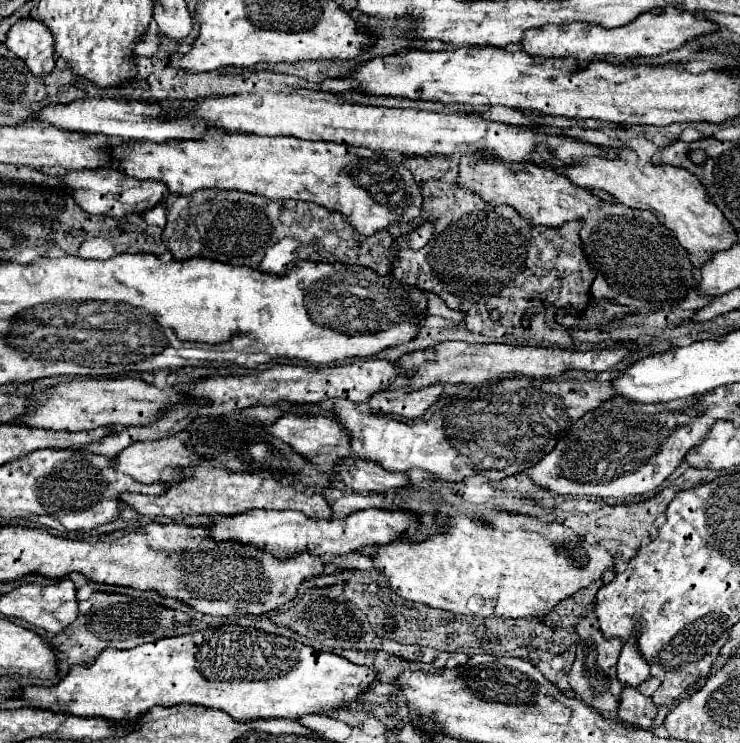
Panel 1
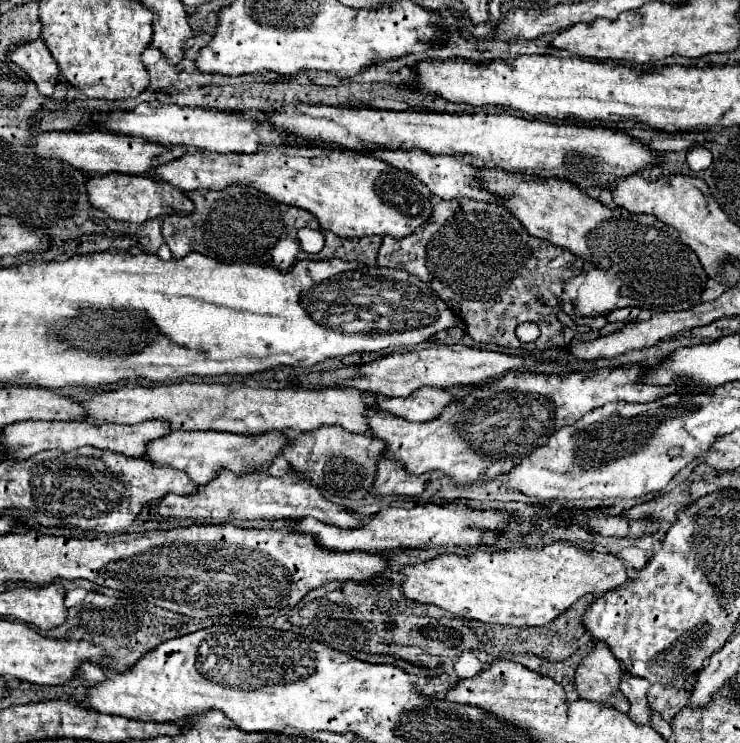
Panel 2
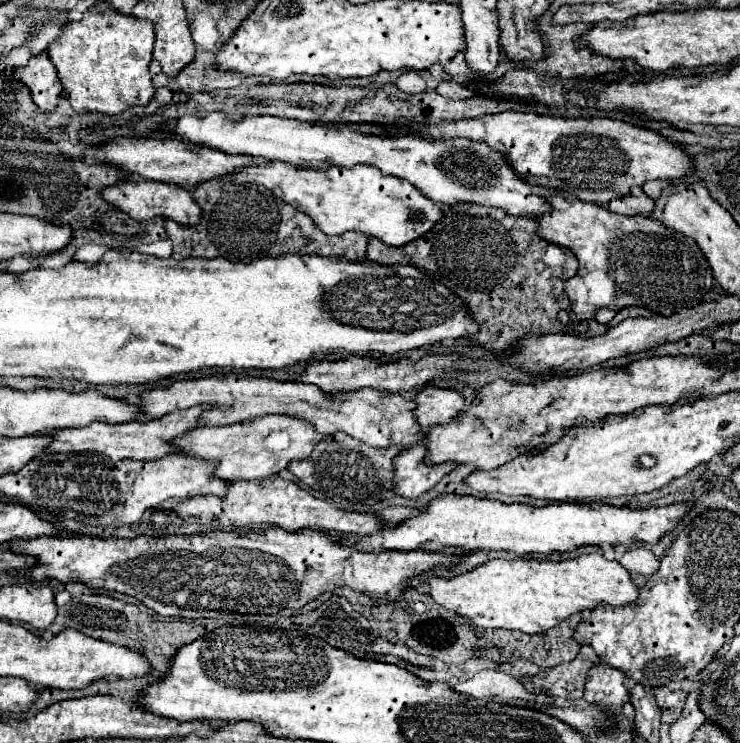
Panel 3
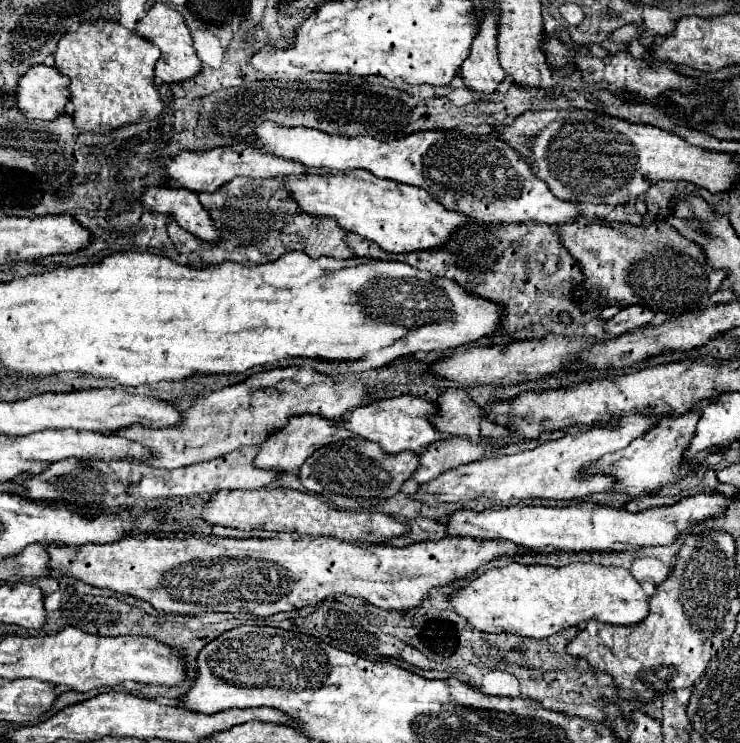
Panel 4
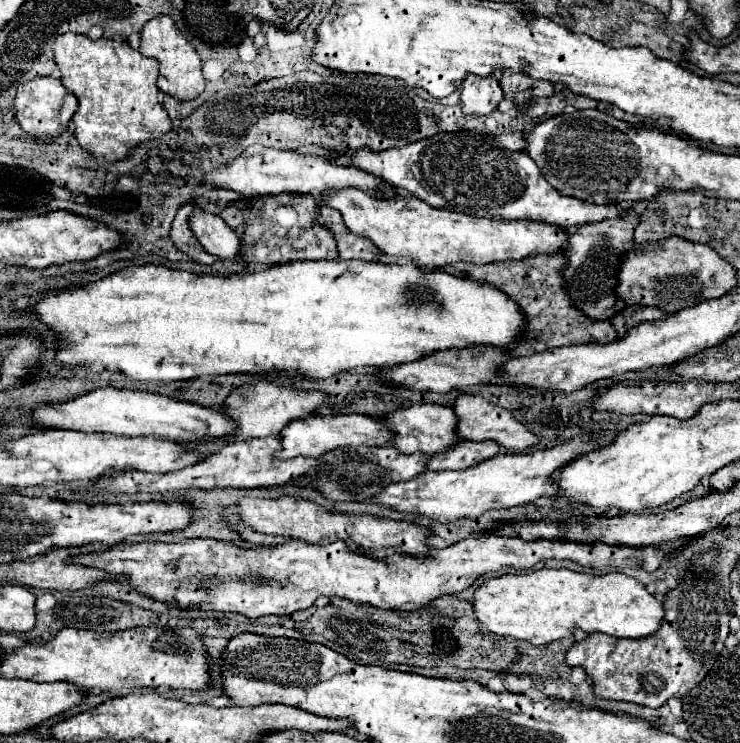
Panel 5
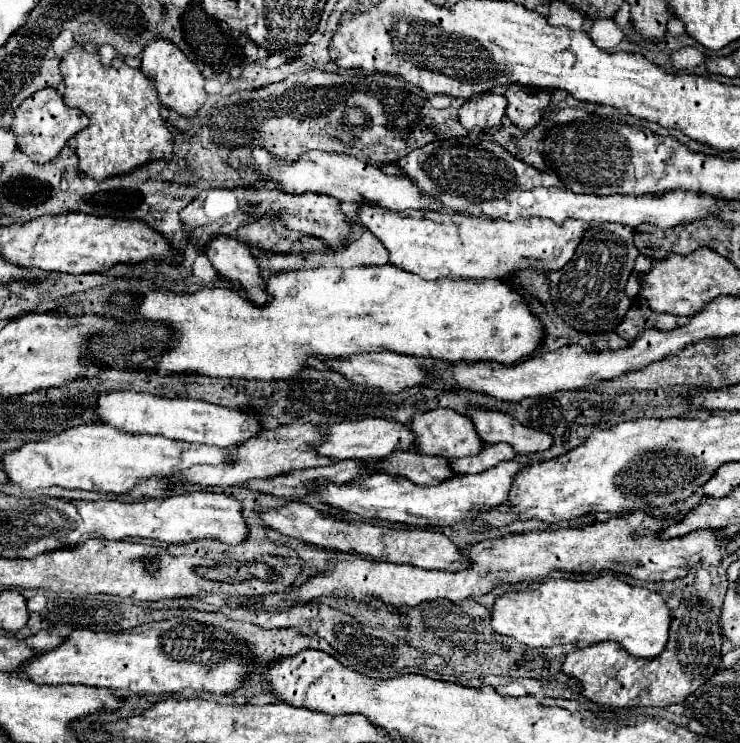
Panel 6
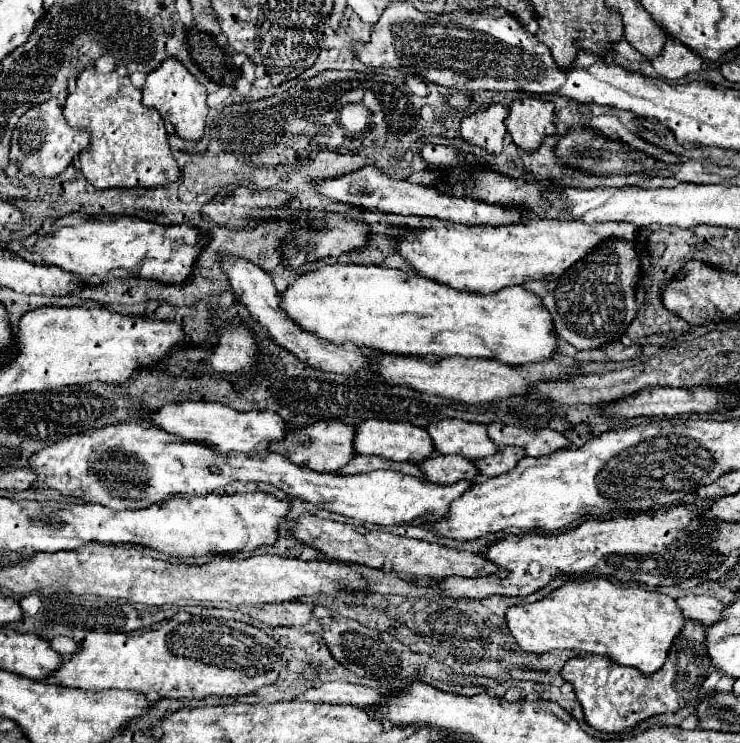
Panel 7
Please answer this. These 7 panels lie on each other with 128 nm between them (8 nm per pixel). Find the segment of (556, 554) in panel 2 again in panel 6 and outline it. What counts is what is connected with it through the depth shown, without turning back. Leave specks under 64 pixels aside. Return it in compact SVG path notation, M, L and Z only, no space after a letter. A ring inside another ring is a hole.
M604 574L594 580L564 580L564 578L548 580L538 584L536 590L530 590L530 592L504 594L502 598L496 600L496 606L492 610L492 628L498 634L512 636L514 640L530 648L576 644L580 640L588 644L612 640L612 642L618 642L630 656L644 658L644 660L652 660L660 656L660 652L664 650L668 642L670 620L672 620L672 612L658 592L650 592L642 586L628 586L612 574Z

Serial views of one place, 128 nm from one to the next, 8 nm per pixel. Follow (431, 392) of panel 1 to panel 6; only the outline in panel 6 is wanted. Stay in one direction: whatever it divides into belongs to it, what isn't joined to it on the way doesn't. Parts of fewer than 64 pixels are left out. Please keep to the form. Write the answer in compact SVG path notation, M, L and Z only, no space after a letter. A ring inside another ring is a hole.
M476 410L468 414L476 426L478 436L486 444L508 442L518 454L534 454L544 452L552 446L552 436L540 430L532 430L522 426L514 416L504 412L484 412Z

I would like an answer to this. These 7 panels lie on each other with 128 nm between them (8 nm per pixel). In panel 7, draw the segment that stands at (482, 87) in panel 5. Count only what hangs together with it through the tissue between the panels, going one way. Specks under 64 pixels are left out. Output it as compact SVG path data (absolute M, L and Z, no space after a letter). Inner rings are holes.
M492 104L482 112L462 118L460 138L472 146L484 148L488 154L500 154L504 150L506 116L508 108L504 108L502 104Z

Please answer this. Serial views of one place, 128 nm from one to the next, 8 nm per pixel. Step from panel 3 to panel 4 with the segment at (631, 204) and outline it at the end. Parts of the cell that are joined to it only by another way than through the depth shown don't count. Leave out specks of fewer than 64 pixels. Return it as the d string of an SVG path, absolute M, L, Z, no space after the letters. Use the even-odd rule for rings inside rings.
M636 200L634 204L614 206L608 216L604 216L606 222L620 222L620 224L634 224L638 226L646 214L646 204L642 200Z

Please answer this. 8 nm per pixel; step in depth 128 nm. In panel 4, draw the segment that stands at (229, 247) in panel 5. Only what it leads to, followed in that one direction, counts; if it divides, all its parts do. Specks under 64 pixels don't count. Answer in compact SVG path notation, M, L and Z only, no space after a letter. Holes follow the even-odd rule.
M146 188L142 194L142 204L148 210L172 214L174 220L200 240L216 242L220 234L212 224L208 210L200 204L198 194L186 188Z

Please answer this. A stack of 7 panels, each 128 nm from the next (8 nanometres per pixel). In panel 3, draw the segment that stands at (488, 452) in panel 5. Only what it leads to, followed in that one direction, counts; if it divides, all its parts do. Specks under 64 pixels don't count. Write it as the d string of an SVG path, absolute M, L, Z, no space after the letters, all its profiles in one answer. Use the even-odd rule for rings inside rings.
M416 444L406 448L394 460L394 492L406 498L418 498L434 488L448 472L456 468L456 462L426 464L426 446Z

